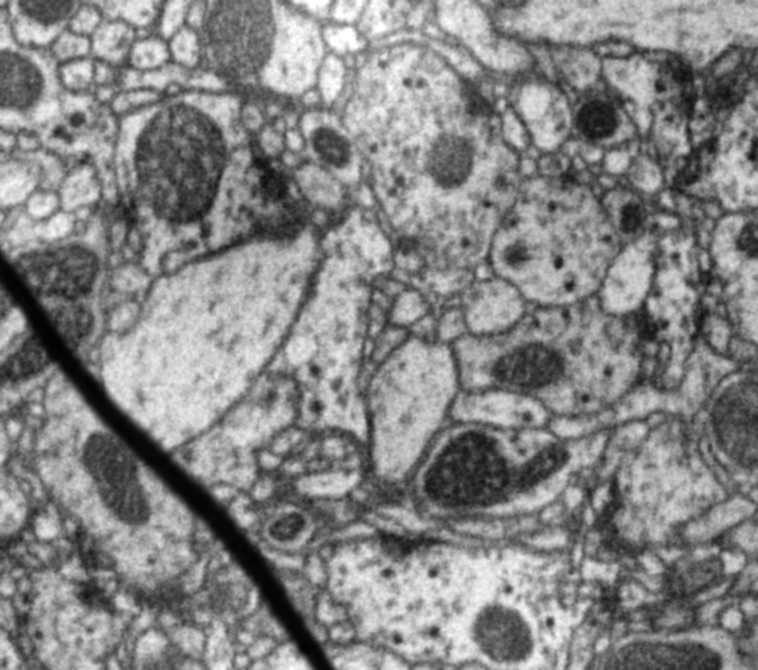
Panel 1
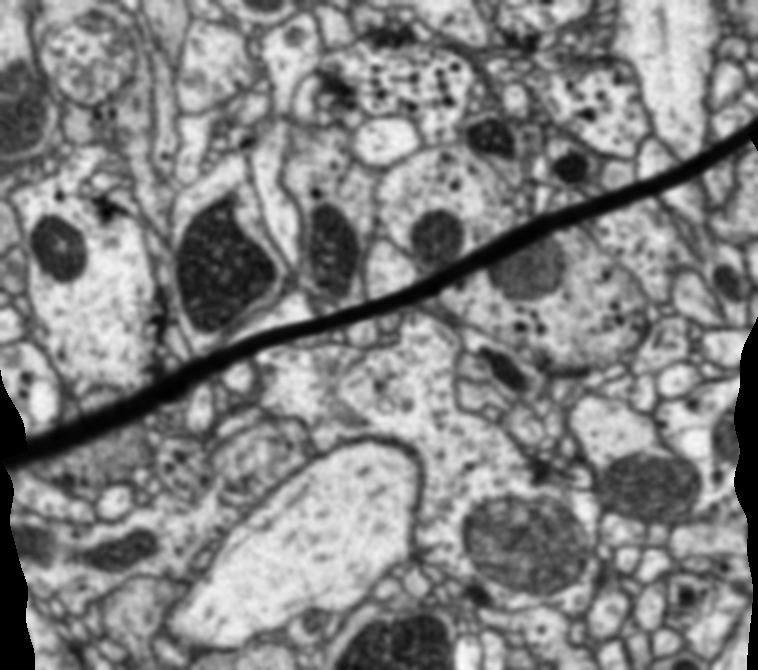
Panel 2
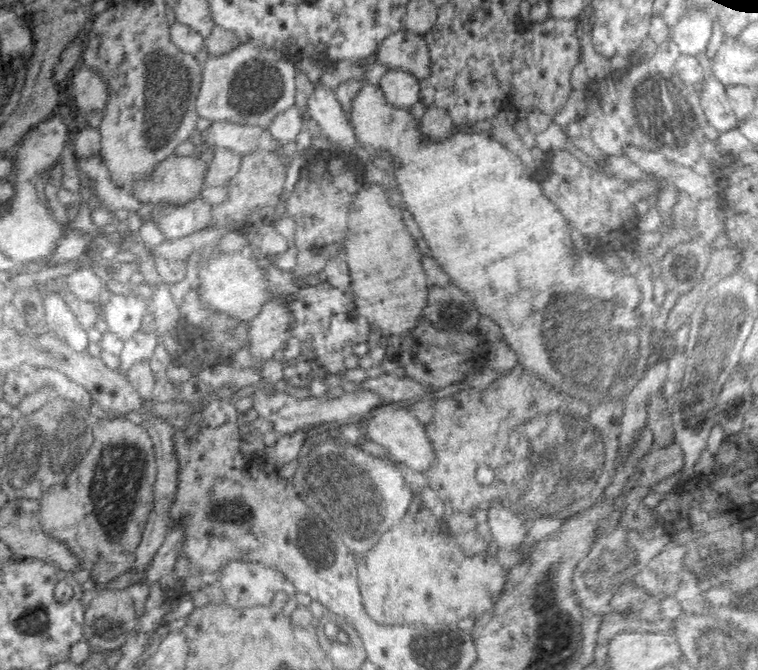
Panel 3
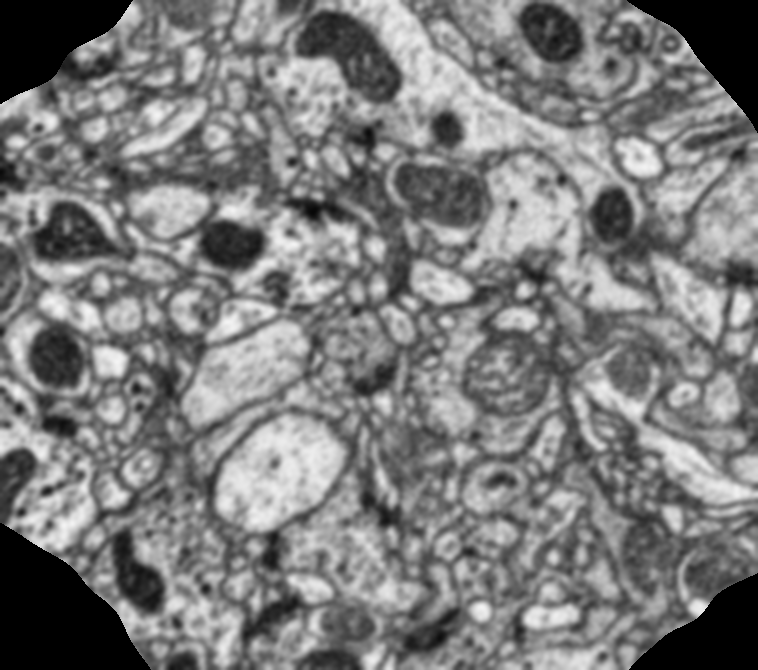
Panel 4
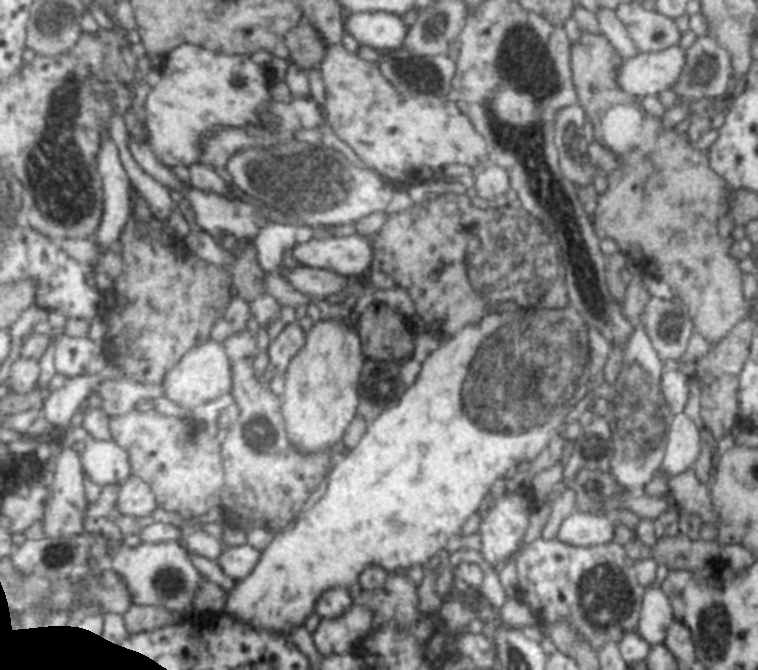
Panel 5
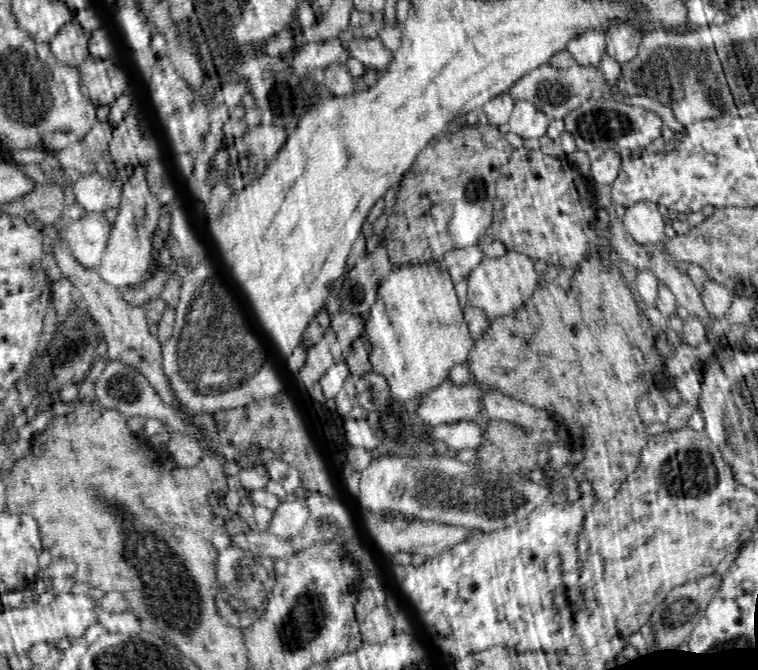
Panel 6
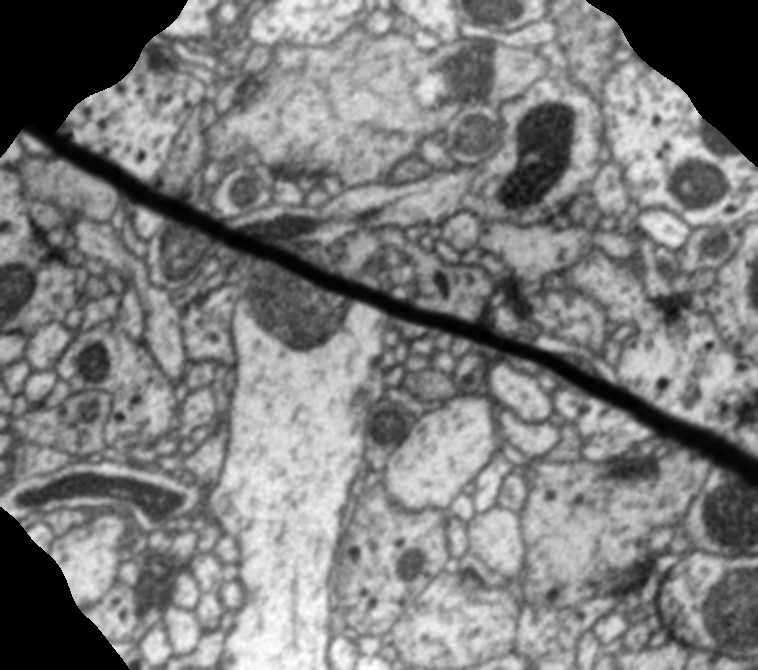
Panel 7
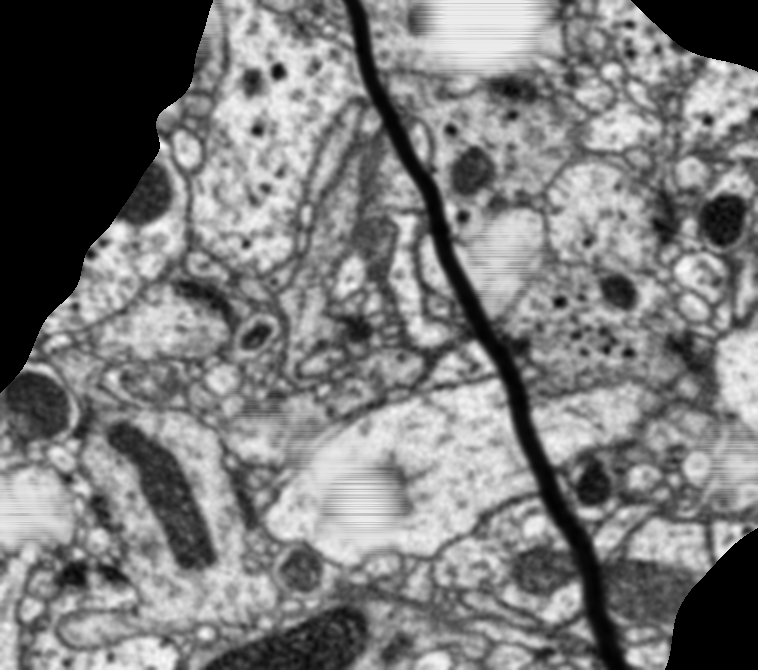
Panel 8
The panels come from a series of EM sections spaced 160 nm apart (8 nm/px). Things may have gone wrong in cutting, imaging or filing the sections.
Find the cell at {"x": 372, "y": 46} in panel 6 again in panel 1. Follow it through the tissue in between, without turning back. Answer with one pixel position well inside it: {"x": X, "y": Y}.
{"x": 341, "y": 41}

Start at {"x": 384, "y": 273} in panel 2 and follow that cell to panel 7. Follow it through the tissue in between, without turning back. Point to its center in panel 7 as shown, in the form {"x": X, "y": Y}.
{"x": 494, "y": 535}

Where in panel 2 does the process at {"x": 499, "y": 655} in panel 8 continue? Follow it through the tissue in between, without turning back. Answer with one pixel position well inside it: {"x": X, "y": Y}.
{"x": 495, "y": 650}

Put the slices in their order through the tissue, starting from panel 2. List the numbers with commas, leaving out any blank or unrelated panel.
2, 1, 8, 6, 7, 5, 3, 4

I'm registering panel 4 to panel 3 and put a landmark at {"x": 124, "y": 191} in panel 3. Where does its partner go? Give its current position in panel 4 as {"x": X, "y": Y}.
{"x": 46, "y": 199}

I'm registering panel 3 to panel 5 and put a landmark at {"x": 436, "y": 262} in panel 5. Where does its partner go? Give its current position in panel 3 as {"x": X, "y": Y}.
{"x": 474, "y": 444}

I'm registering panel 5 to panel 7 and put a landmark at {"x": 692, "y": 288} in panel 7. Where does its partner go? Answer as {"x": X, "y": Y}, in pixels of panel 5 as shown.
{"x": 293, "y": 44}

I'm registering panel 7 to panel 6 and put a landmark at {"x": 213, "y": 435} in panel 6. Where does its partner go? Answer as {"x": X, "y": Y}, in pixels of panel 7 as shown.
{"x": 355, "y": 222}

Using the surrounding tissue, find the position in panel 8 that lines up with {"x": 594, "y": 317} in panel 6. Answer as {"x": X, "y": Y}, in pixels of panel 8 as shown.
{"x": 534, "y": 141}

